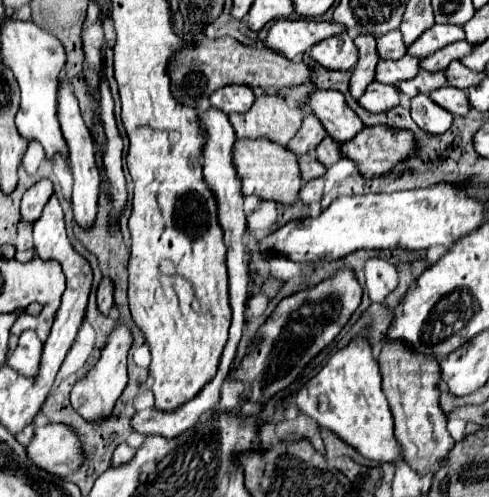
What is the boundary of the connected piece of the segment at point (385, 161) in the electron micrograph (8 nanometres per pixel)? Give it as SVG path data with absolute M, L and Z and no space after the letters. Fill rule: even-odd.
M384 125L364 127L354 139L350 139L350 141L340 145L340 153L356 163L358 173L362 177L376 179L382 173L386 173L388 169L392 169L392 165L404 161L404 157L408 157L408 153L412 153L412 133L410 131L392 129L392 127L384 127Z

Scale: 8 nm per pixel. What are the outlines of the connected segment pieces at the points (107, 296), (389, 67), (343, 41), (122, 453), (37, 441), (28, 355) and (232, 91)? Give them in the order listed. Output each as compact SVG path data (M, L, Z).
M102 279L96 291L96 303L98 303L98 311L102 315L108 315L110 309L114 307L114 287L110 279Z
M406 53L402 59L396 61L380 61L376 65L374 81L384 85L396 85L398 81L416 77L416 73L418 73L418 59Z
M342 33L316 43L310 57L328 71L350 71L352 65L356 65L356 45L348 33Z
M126 443L124 445L118 445L116 447L116 453L114 453L114 459L112 459L112 467L120 467L120 465L132 461L134 453L136 453L136 449L130 447L130 445L126 445Z
M38 425L32 441L26 445L28 459L42 471L56 477L68 477L80 465L80 443L74 433L62 425Z
M24 331L20 335L20 343L16 351L10 355L8 365L26 377L36 377L42 357L42 341L36 337L34 331Z
M226 85L224 89L218 89L210 97L210 103L212 103L212 107L224 111L226 115L244 113L252 107L254 95L252 95L252 89L248 89L244 85Z

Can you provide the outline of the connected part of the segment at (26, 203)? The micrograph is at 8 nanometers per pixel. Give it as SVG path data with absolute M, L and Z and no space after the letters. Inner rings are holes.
M42 179L40 183L36 183L32 189L28 189L22 197L22 205L20 205L20 221L26 225L32 225L34 221L40 219L44 205L48 203L48 199L52 197L54 189L52 183L48 179Z

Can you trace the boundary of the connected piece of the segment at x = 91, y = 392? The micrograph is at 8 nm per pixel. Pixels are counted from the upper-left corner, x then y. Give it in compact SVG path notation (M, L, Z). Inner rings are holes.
M118 323L112 333L108 335L106 339L106 345L100 353L100 359L98 363L72 387L72 393L70 393L70 405L72 409L84 417L88 423L104 423L110 415L112 415L112 409L118 401L118 397L122 395L126 383L128 383L128 375L126 375L126 357L128 357L128 351L134 343L134 337L128 329L128 325L124 323Z

